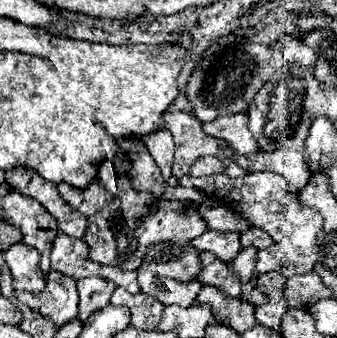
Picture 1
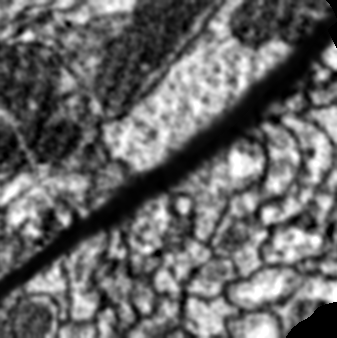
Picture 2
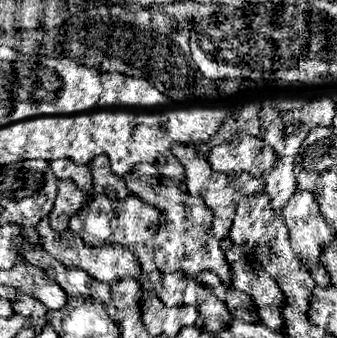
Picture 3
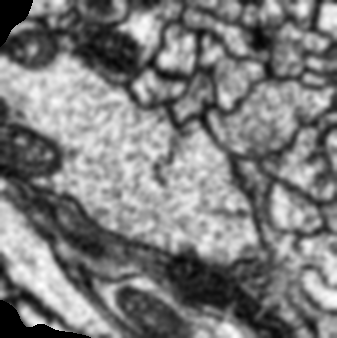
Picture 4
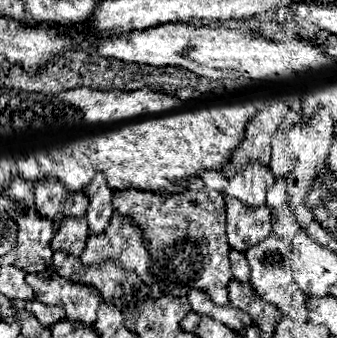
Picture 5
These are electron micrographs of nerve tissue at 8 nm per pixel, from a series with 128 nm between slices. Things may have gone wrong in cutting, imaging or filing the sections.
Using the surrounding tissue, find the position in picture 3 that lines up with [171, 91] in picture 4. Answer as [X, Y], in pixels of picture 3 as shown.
[84, 183]

